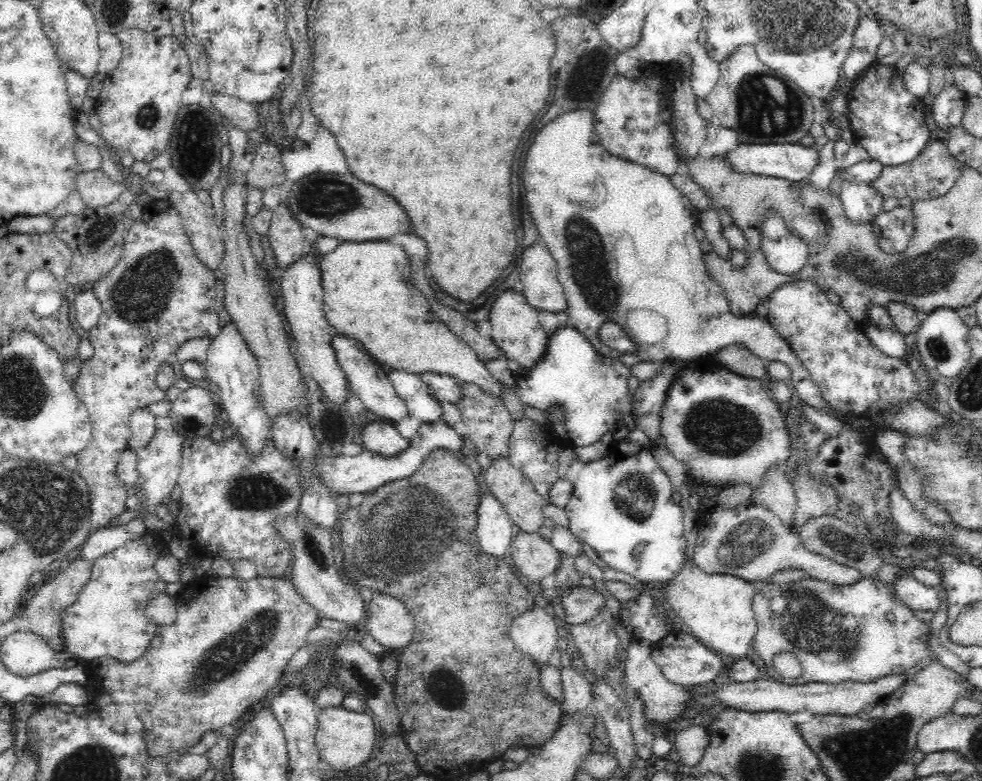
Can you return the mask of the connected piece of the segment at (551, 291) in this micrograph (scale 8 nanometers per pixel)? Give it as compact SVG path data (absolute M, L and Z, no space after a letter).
M542 242L524 250L519 272L519 280L524 285L521 293L538 312L566 311L566 296L557 272L557 263Z

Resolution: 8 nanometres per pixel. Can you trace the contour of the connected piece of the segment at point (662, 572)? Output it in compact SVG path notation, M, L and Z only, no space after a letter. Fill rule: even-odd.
M633 441L617 442L614 450L603 459L585 463L578 472L578 480L573 484L572 499L564 509L570 521L568 530L571 534L593 548L609 568L633 576L644 584L653 581L656 585L662 585L682 570L687 540L683 528L683 510L673 502L674 490L670 480L648 452L648 447ZM638 544L644 544L644 547L642 552L635 555L634 548Z

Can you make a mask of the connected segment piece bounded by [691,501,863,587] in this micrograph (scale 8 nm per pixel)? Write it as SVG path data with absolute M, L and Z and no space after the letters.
M750 501L730 508L718 507L714 512L702 515L698 520L698 529L700 532L691 559L708 574L729 574L758 584L770 581L778 571L799 568L806 573L806 579L818 579L839 587L856 584L863 577L858 569L810 552L799 536L772 512Z

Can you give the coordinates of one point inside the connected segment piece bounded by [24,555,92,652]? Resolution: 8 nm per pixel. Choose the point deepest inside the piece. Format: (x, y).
(44, 610)

